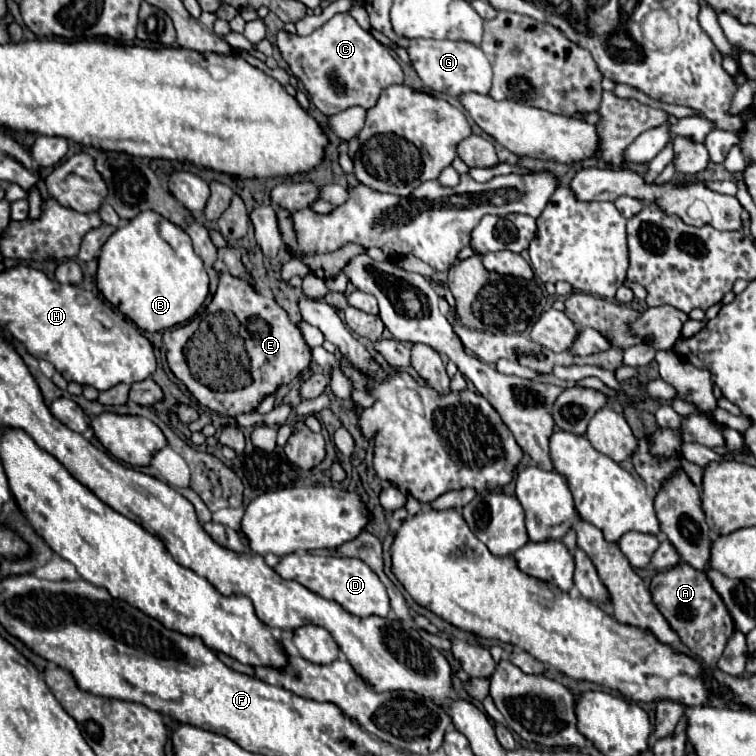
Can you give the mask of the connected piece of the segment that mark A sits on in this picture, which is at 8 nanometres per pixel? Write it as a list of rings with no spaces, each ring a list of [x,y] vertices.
[[[679,563],[667,571],[659,571],[649,585],[653,605],[667,619],[679,639],[699,657],[721,657],[727,641],[735,633],[735,623],[723,599],[703,571],[695,571],[687,563]]]

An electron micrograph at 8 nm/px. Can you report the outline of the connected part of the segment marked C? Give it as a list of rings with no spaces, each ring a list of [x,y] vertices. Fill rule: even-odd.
[[[337,13],[307,37],[279,31],[277,47],[291,73],[303,83],[307,93],[311,93],[313,105],[323,115],[337,115],[353,105],[369,109],[377,103],[383,89],[403,83],[403,71],[389,49],[383,47],[369,31],[363,31],[349,13]],[[331,73],[337,73],[345,83],[345,95],[325,95],[325,79],[329,81]]]

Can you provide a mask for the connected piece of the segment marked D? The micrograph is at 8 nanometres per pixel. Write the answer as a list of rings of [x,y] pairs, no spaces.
[[[291,553],[281,559],[281,563],[275,567],[277,573],[281,573],[283,579],[293,579],[307,587],[309,591],[337,601],[343,609],[357,617],[387,617],[391,611],[391,601],[387,595],[385,585],[377,577],[377,573],[365,565],[361,559],[347,559],[347,557],[321,557],[311,553]]]

